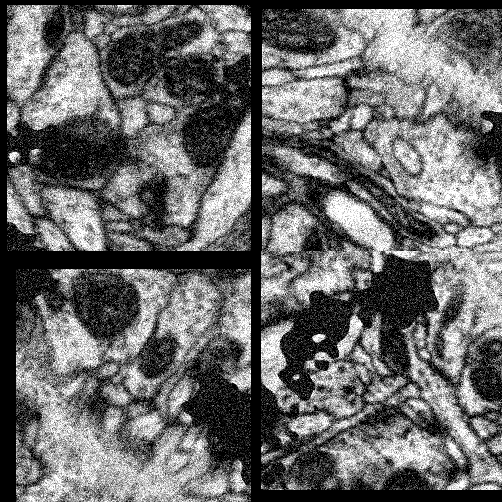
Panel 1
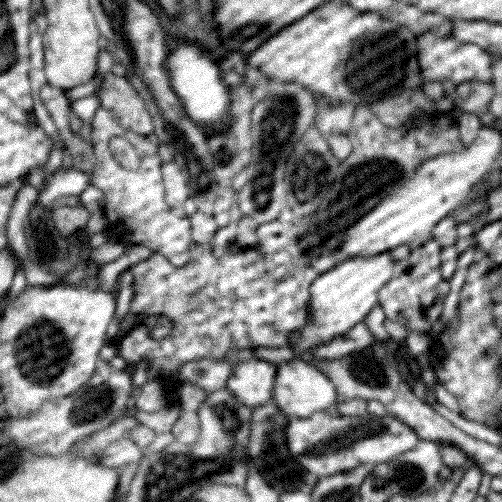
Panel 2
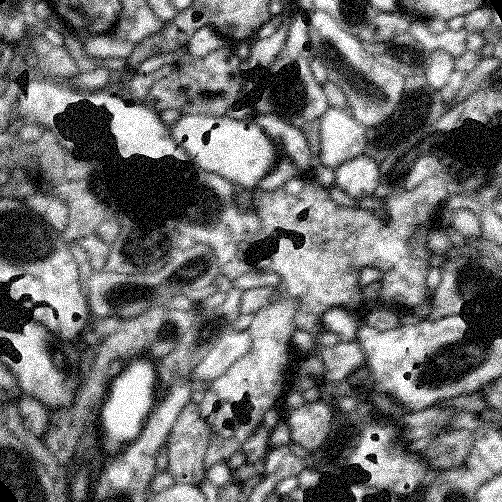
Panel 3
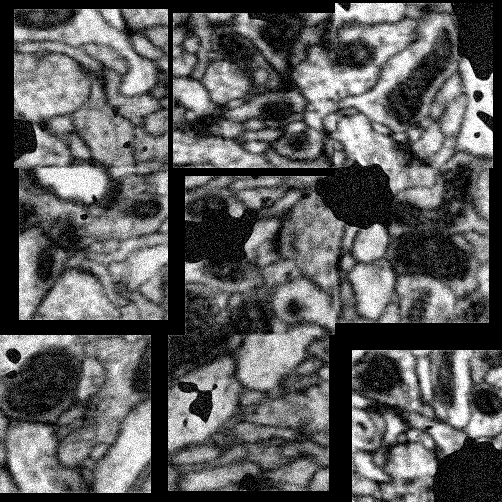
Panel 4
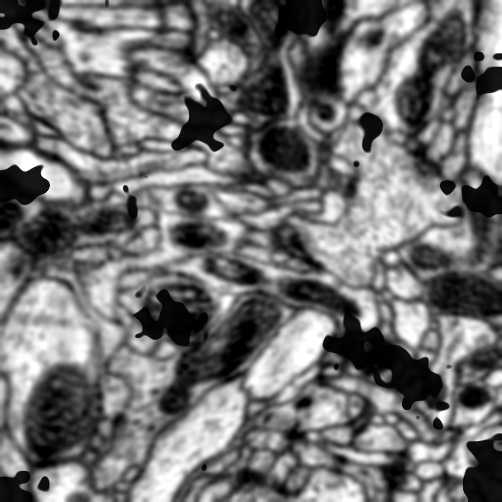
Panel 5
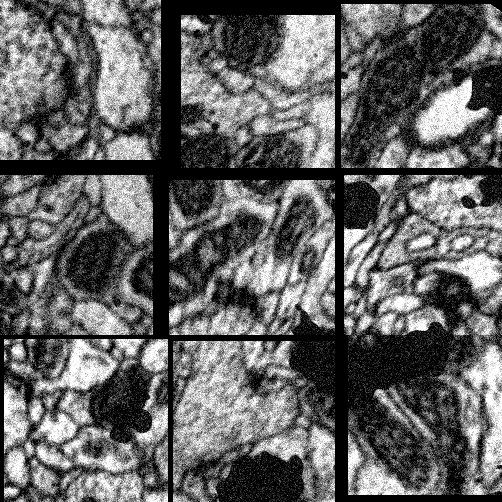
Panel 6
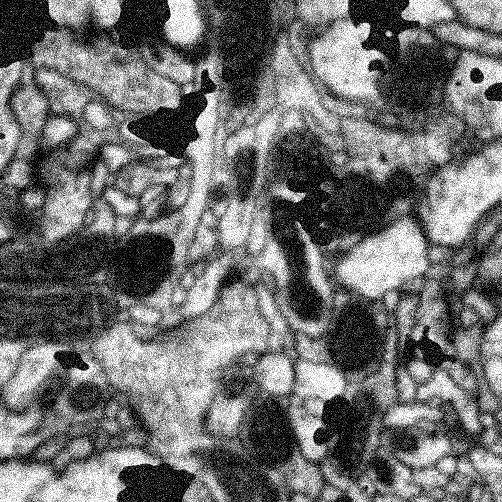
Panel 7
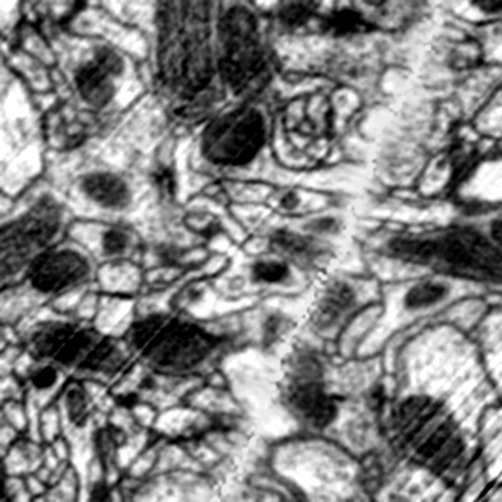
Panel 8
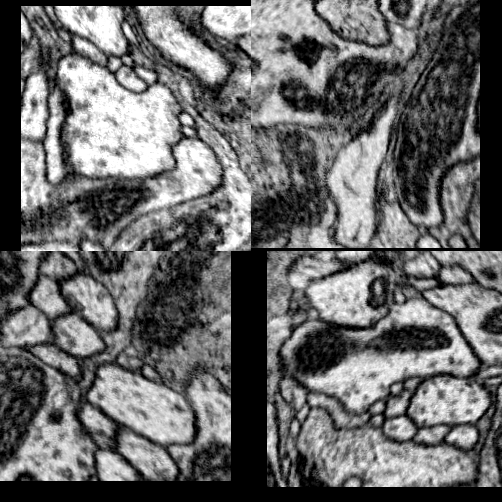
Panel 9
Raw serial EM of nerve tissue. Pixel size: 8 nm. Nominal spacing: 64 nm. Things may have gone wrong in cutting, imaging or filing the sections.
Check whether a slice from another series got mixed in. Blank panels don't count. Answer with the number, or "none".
9

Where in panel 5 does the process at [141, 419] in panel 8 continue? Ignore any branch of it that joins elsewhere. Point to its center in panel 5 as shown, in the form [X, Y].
[356, 407]

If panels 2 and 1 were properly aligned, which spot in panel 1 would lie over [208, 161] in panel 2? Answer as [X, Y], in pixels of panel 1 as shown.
[412, 238]

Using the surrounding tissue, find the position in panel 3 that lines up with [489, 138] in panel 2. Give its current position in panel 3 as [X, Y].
[33, 106]

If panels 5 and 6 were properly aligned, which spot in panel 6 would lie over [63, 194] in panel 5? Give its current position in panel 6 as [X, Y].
[415, 124]

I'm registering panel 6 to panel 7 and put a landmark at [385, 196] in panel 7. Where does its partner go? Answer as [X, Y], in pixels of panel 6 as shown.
[187, 137]

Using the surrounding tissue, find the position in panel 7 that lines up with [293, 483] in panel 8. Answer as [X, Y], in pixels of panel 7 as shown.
[476, 221]

